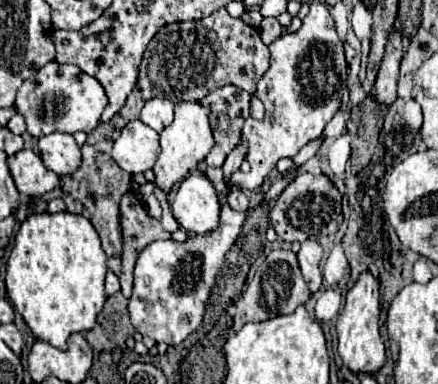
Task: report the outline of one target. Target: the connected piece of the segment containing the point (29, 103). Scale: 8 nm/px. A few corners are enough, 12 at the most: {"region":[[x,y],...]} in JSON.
{"region":[[46,63],[16,95],[28,133],[90,133],[108,99],[76,65]]}

